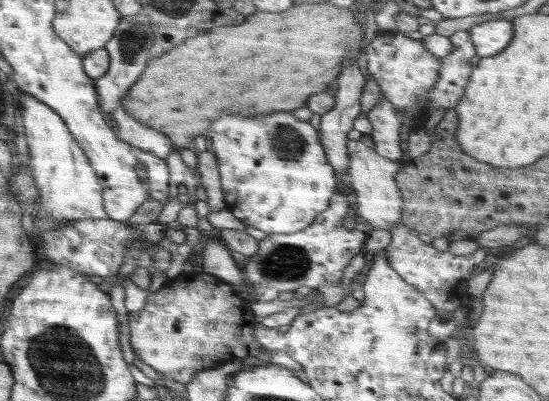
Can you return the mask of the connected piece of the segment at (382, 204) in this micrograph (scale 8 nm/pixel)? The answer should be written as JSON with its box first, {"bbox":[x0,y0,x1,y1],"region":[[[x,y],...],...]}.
{"bbox":[347,139,403,231],"region":[[[348,139],[349,169],[347,186],[354,189],[357,195],[357,213],[363,217],[373,230],[394,231],[393,227],[401,223],[403,200],[401,192],[395,181],[395,174],[400,170],[401,163],[379,155],[373,148],[367,147],[363,142]]]}

